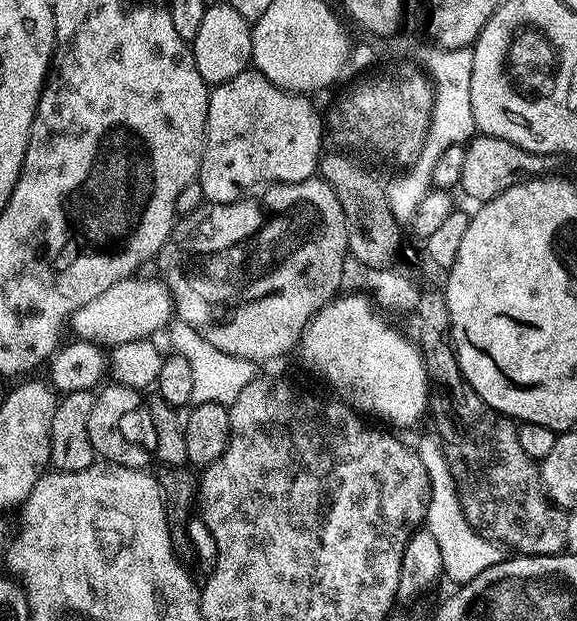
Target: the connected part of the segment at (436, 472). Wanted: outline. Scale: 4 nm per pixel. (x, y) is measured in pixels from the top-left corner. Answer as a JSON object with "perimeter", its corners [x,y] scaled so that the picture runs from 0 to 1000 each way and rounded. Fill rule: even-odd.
{"perimeter":[[[742,694],[723,715],[723,728],[737,758],[744,765],[744,784],[747,800],[740,807],[740,829],[737,852],[750,862],[752,871],[764,887],[764,907],[768,908],[766,928],[783,936],[783,944],[794,945],[813,939],[813,932],[827,932],[834,919],[847,919],[861,907],[875,900],[875,890],[856,871],[841,868],[820,849],[813,849],[813,836],[806,836],[806,823],[799,823],[795,800],[789,794],[785,765],[778,758],[775,734],[768,725],[768,715],[759,697]]]}

